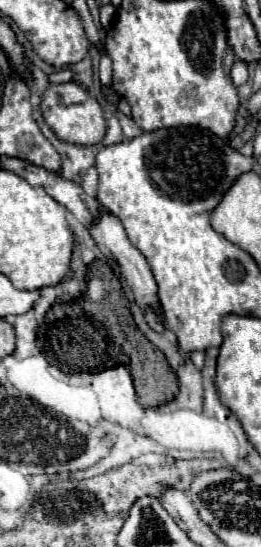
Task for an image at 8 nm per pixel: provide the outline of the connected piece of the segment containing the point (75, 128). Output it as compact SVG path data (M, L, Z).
M75 81L61 83L61 85L49 83L49 87L41 97L39 109L43 111L45 123L61 141L75 143L75 145L95 145L105 137L105 119L101 113L101 105Z

